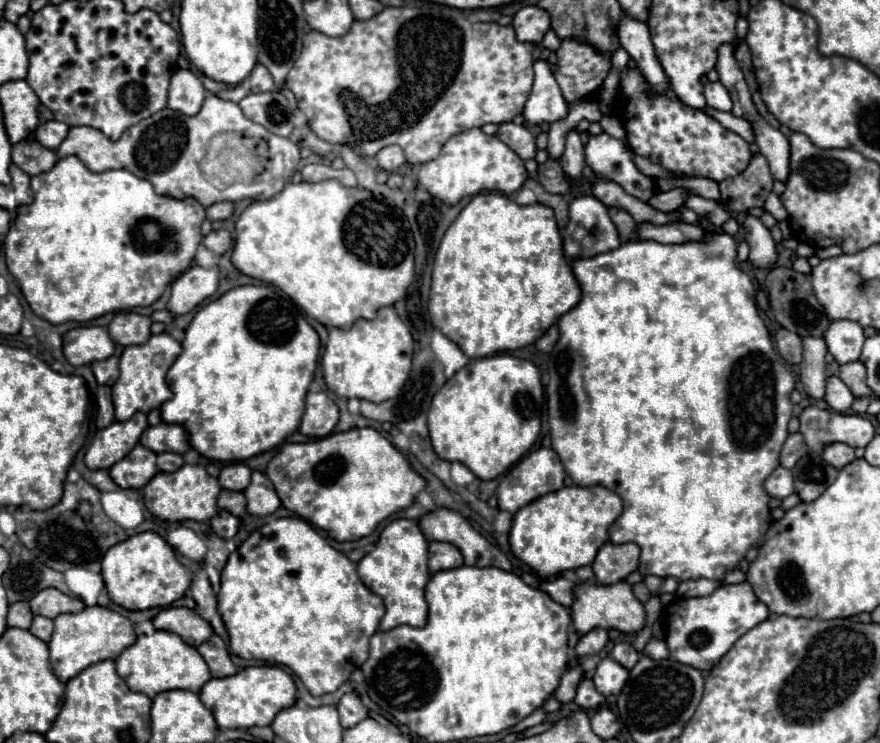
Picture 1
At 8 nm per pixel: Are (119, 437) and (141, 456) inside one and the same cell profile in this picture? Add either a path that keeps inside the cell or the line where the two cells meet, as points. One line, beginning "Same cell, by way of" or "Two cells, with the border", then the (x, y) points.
Two cells, with the border (108, 470), (113, 465), (119, 463), (123, 457), (126, 457), (128, 452), (131, 452), (132, 448), (138, 444)

